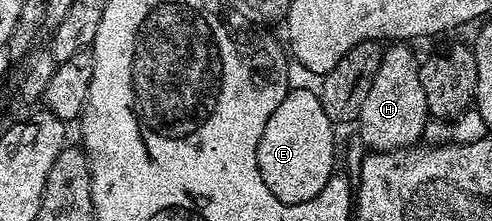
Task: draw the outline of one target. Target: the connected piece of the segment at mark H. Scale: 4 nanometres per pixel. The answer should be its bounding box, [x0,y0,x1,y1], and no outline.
[359,41,429,152]

